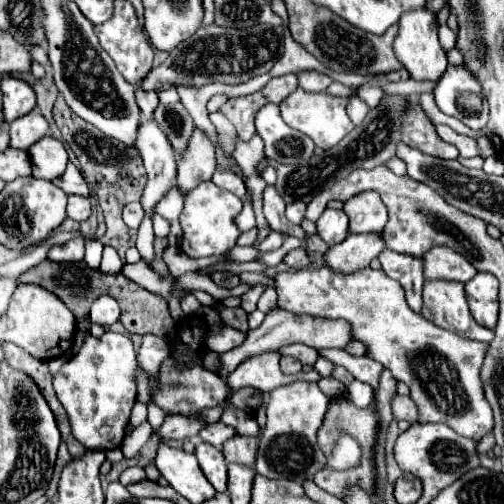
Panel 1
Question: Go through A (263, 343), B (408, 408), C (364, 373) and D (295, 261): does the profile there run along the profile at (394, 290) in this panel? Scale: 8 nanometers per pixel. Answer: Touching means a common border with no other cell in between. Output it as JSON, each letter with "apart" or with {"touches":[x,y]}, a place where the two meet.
{"A":{"touches":[293,312]},"B":{"touches":[416,405]},"C":{"touches":[375,360]},"D":{"touches":[298,269]}}

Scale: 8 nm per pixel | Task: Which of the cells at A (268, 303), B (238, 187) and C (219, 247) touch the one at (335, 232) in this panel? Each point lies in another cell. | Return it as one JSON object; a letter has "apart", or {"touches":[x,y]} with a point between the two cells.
{"A":"apart","B":"apart","C":"apart"}

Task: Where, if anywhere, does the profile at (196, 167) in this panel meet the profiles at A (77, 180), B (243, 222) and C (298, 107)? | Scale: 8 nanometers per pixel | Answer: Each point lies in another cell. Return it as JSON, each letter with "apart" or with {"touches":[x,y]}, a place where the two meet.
{"A":"apart","B":"apart","C":"apart"}

